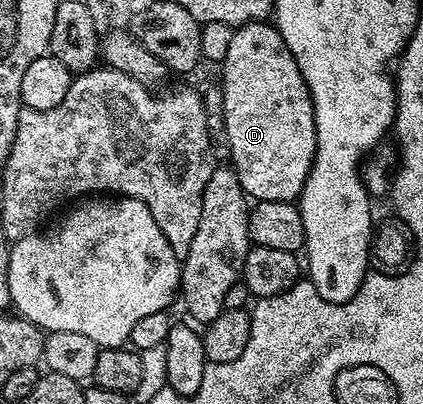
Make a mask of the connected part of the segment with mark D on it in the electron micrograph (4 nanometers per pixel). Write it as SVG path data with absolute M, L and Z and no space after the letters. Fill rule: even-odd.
M250 21L247 25L240 25L234 29L232 35L232 43L228 46L228 53L224 55L224 59L220 62L222 69L222 78L220 84L223 91L224 101L224 123L227 124L229 160L232 162L233 169L238 173L238 178L242 184L242 190L246 193L247 198L254 201L293 201L297 202L298 197L302 194L302 187L306 182L306 176L312 163L314 162L314 151L316 149L316 125L314 123L314 108L310 99L304 79L300 75L300 69L296 63L294 56L288 51L288 47L284 43L284 39L274 28L273 24L266 21Z

